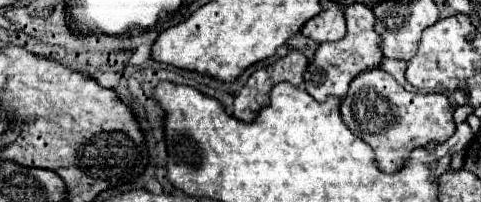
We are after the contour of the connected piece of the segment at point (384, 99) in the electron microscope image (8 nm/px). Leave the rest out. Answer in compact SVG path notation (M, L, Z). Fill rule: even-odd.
M381 67L367 69L351 81L349 93L341 101L341 117L357 137L371 145L375 165L385 173L397 171L411 149L433 139L443 143L455 131L453 107L443 93L409 93Z

